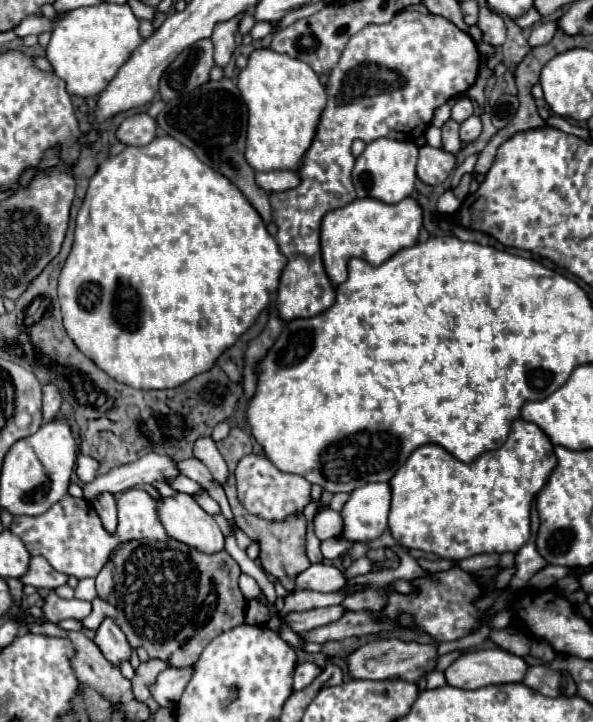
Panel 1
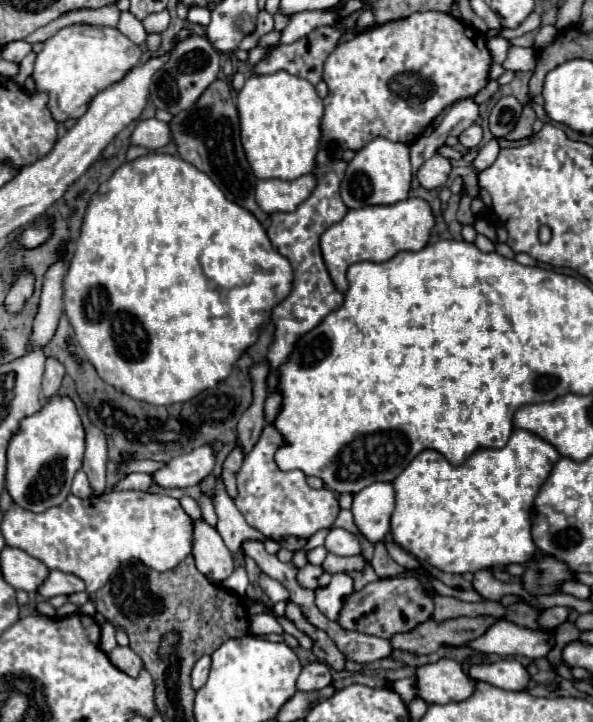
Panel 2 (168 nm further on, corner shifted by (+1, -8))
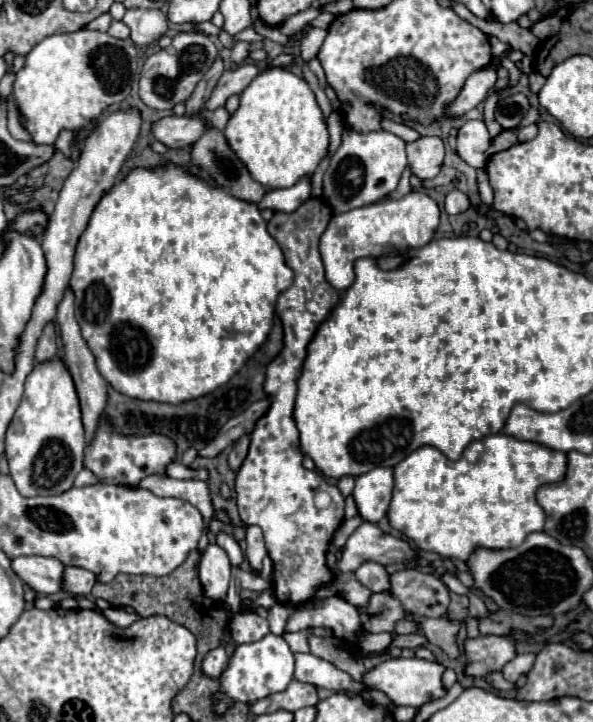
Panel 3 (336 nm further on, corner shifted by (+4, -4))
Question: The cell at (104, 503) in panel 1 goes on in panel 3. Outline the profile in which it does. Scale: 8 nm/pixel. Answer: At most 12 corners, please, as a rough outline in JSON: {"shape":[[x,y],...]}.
{"shape":[[65,292],[55,322],[63,362],[81,402],[85,440],[95,438],[107,382],[95,368]]}

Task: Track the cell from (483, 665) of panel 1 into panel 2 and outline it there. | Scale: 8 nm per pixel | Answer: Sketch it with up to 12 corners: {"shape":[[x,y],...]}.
{"shape":[[440,658],[414,672],[426,704],[466,700],[474,680],[456,660]]}

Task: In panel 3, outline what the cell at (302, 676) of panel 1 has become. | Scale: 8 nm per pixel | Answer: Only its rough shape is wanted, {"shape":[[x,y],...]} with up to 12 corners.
{"shape":[[295,654],[299,682],[335,692],[363,684],[313,654]]}

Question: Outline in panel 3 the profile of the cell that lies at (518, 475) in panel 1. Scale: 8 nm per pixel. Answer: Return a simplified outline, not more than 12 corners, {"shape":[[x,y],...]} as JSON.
{"shape":[[493,434],[393,468],[387,518],[467,562],[543,530],[565,452]]}

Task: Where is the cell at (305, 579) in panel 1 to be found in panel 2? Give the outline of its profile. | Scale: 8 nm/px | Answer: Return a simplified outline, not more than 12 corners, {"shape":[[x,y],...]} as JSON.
{"shape":[[332,574],[326,588],[316,590],[318,610],[332,622],[352,590],[352,578]]}

